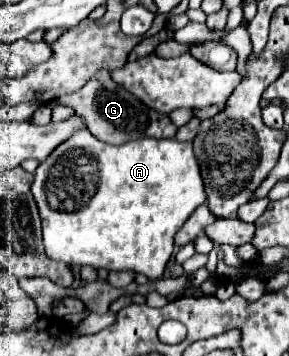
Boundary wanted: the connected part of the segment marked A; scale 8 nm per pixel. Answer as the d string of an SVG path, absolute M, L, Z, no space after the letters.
M79 128L39 164L31 194L39 206L43 244L49 258L69 266L133 270L145 274L149 280L159 280L163 276L173 254L175 232L207 200L201 168L191 142L179 142L175 138L141 138L111 146L97 140L87 128Z

